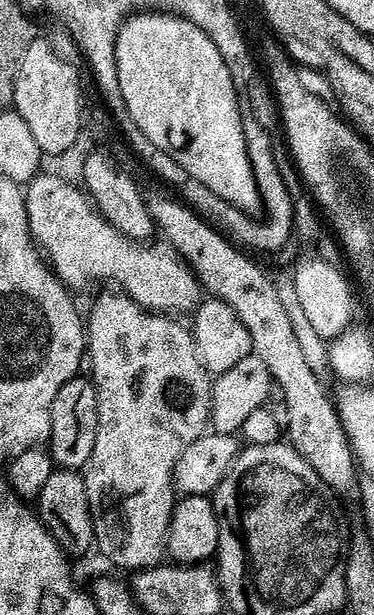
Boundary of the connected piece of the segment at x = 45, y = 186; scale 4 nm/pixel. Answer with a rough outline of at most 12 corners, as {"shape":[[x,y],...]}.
{"shape":[[41,171],[24,205],[69,290],[113,280],[161,314],[200,281],[171,244],[114,230],[79,183]]}

